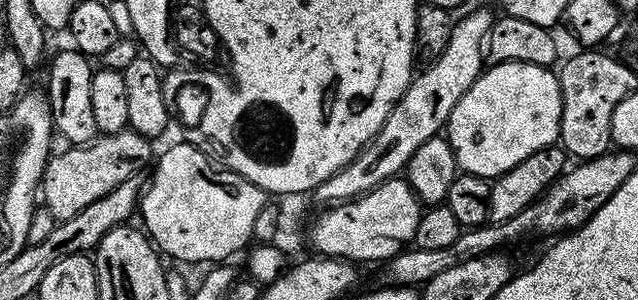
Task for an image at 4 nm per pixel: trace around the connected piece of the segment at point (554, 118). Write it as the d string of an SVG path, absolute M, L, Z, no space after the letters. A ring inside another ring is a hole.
M510 61L484 68L479 78L461 95L457 107L449 115L445 136L453 147L456 166L472 177L494 179L509 167L517 167L521 159L529 159L533 151L541 151L546 145L559 141L561 123L561 91L558 76L546 65Z

